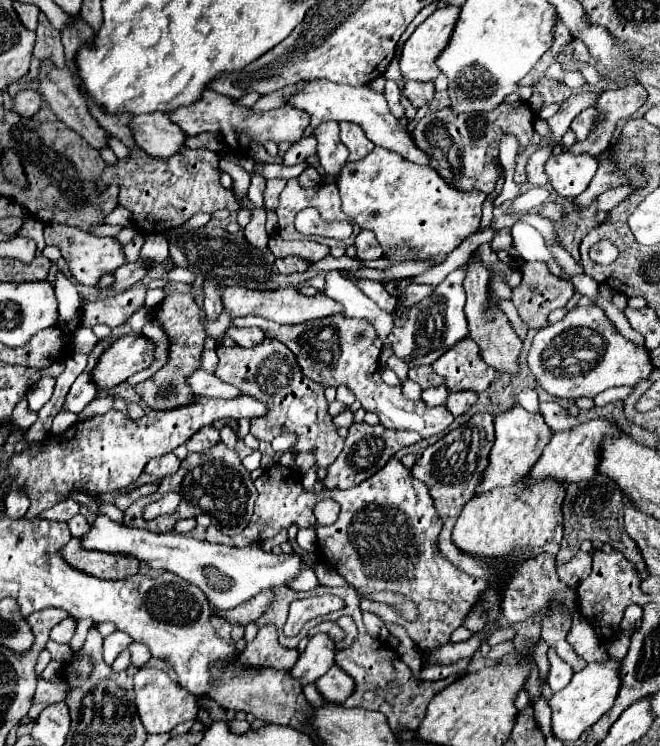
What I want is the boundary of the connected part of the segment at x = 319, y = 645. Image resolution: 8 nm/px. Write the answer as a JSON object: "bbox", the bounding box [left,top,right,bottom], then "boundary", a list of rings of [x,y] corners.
{"bbox":[292,634,336,686],"boundary":[[[328,634],[312,636],[306,650],[300,654],[296,666],[292,668],[292,676],[300,678],[302,686],[316,682],[316,678],[324,676],[334,666],[334,646],[336,642]]]}

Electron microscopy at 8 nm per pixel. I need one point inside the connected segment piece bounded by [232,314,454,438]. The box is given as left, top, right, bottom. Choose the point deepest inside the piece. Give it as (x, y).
(329, 351)

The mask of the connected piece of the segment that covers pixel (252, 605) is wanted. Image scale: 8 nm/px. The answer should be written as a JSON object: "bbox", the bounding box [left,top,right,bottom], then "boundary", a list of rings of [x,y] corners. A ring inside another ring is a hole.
{"bbox":[212,590,274,624],"boundary":[[[266,590],[266,592],[256,594],[256,598],[250,598],[250,602],[246,602],[244,606],[232,608],[232,610],[228,610],[228,612],[218,612],[218,610],[212,608],[212,612],[224,616],[224,618],[230,620],[232,624],[248,624],[248,622],[260,618],[260,616],[268,610],[268,606],[270,606],[270,602],[272,602],[272,598],[274,598],[272,594],[274,594],[272,590]]]}

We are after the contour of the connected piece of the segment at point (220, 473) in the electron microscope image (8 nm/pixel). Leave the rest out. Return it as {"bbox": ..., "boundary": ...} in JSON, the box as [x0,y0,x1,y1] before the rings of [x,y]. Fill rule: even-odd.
{"bbox":[123,440,256,536],"boundary":[[[224,440],[216,442],[212,448],[200,454],[190,452],[188,458],[180,464],[180,470],[176,474],[162,478],[155,493],[139,498],[125,510],[123,523],[132,528],[148,529],[148,522],[142,518],[142,510],[149,502],[158,501],[168,492],[178,492],[182,496],[178,510],[170,514],[172,520],[208,514],[212,518],[212,524],[228,536],[240,534],[240,530],[248,524],[248,518],[252,516],[254,500],[256,500],[256,486],[254,486],[254,480],[250,478],[250,472],[242,466],[238,452],[228,448]]]}

